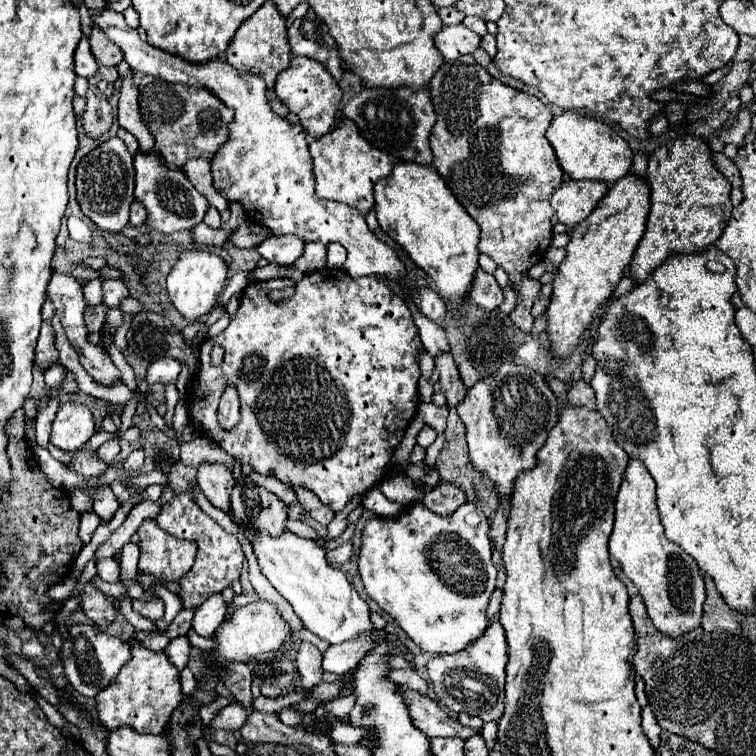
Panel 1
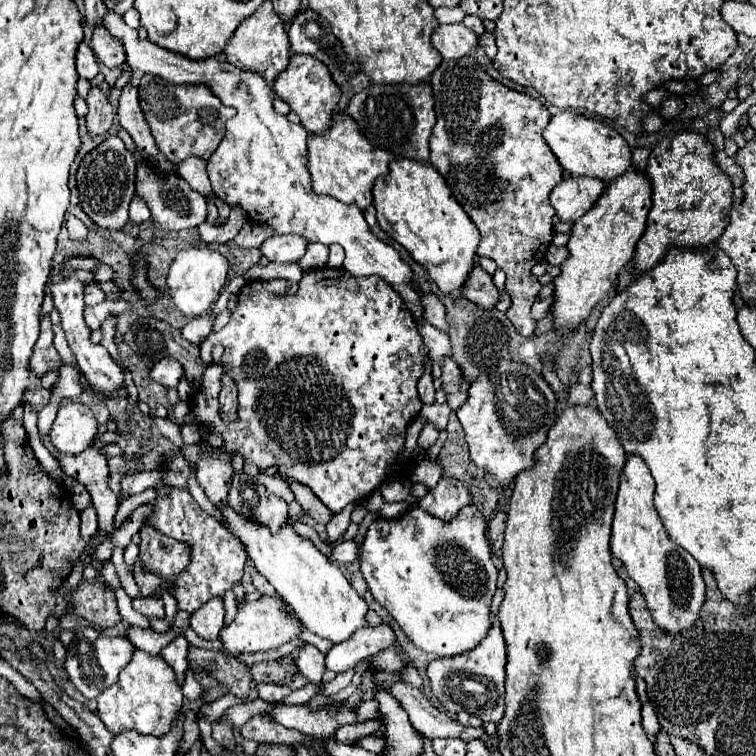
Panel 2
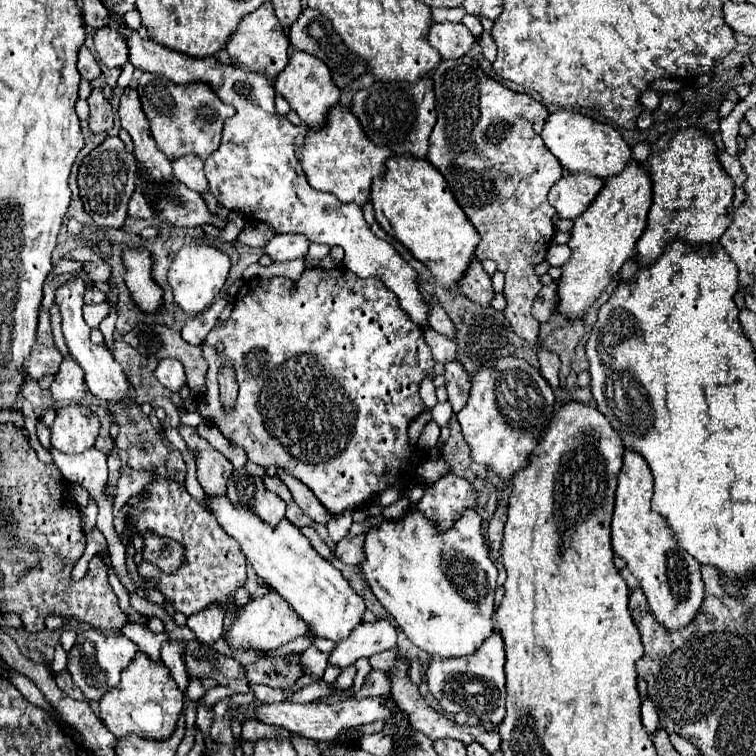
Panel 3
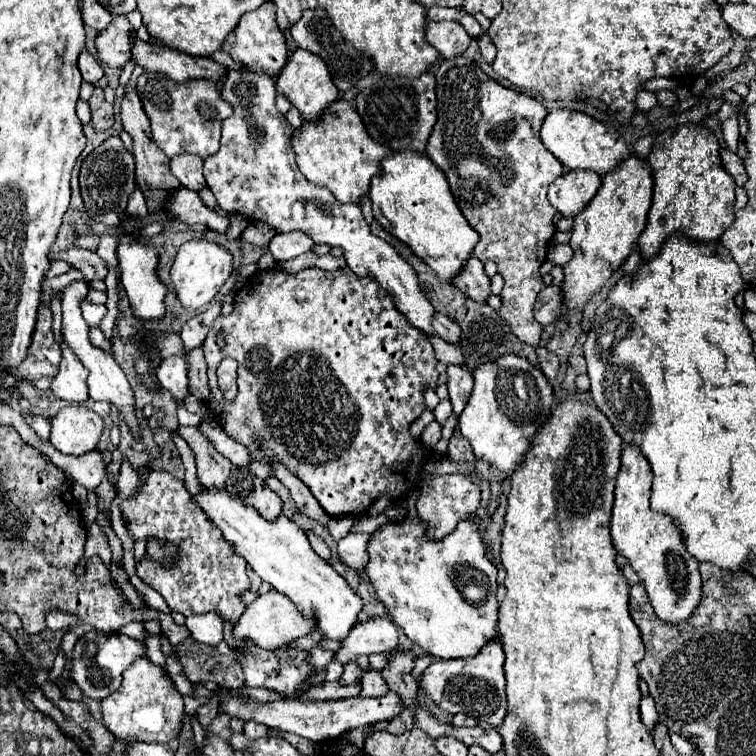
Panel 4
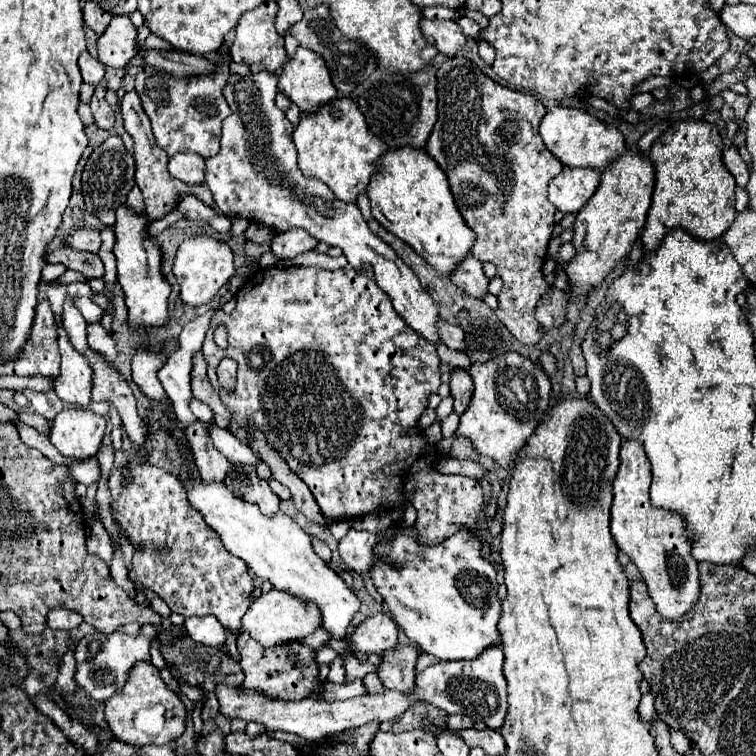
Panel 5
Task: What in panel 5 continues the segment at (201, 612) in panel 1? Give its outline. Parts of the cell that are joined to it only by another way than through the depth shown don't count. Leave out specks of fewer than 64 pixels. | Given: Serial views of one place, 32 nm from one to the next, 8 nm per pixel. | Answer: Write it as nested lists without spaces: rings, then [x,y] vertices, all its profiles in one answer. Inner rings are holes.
[[[208,614],[208,616],[190,616],[190,618],[186,618],[184,626],[188,630],[188,636],[194,642],[220,648],[224,644],[224,640],[226,640],[222,624],[212,614]]]

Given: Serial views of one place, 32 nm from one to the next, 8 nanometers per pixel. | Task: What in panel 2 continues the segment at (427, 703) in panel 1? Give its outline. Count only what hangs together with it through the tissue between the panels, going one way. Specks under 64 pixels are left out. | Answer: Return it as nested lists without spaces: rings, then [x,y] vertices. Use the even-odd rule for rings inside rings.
[[[396,682],[392,684],[392,692],[396,694],[396,698],[400,698],[400,702],[404,702],[404,708],[408,710],[412,726],[416,726],[416,730],[420,730],[420,734],[424,734],[430,740],[432,738],[462,738],[464,742],[468,742],[472,738],[480,738],[484,740],[488,748],[494,748],[498,744],[498,738],[496,736],[488,738],[484,734],[484,728],[462,726],[460,722],[450,718],[446,712],[438,710],[418,688]]]

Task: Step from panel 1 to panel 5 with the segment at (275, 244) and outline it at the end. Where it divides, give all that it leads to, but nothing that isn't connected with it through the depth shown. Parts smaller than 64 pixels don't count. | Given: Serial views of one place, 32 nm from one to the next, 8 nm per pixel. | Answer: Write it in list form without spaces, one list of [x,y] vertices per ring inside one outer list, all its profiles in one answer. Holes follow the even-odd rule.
[[[292,230],[292,232],[282,232],[282,234],[274,236],[272,252],[278,260],[290,260],[290,258],[296,258],[302,252],[314,250],[316,244],[318,242],[308,232]]]

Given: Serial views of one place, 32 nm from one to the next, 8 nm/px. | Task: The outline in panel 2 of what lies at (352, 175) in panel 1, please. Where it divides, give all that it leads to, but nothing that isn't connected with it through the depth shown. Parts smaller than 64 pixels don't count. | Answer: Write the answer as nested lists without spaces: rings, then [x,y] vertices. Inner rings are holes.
[[[344,112],[334,114],[334,122],[328,132],[312,136],[308,140],[308,170],[312,176],[314,192],[320,196],[332,196],[344,204],[354,204],[362,212],[372,204],[372,186],[376,178],[390,172],[392,154],[374,148],[362,134],[356,122]]]

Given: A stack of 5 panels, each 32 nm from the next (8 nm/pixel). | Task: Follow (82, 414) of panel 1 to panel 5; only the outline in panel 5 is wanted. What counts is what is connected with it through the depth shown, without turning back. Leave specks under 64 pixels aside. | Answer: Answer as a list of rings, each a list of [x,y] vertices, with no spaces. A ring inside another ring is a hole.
[[[64,408],[52,422],[50,440],[64,456],[84,460],[100,450],[106,420],[90,408]]]

